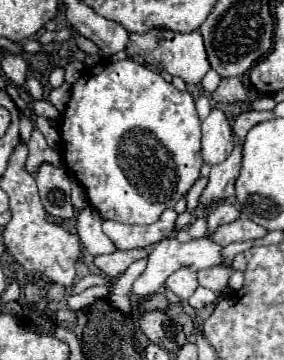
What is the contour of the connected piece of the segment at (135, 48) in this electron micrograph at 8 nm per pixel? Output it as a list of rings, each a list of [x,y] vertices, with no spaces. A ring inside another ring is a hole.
[[[152,29],[144,35],[132,35],[130,43],[126,47],[128,53],[132,55],[142,55],[144,61],[152,67],[160,67],[166,69],[170,75],[174,77],[182,77],[184,83],[200,83],[202,77],[206,75],[206,71],[210,69],[210,63],[206,59],[204,53],[204,43],[202,43],[202,35],[198,31],[192,33],[174,33],[168,29]]]

